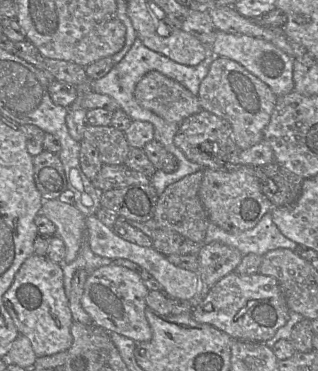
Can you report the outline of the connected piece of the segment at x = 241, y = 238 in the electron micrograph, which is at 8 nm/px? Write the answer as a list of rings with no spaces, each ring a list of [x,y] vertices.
[[[268,211],[251,229],[231,233],[210,222],[202,245],[218,242],[237,248],[242,255],[257,254],[264,256],[267,252],[279,248],[295,251],[298,244],[285,237],[273,222],[272,213]]]

